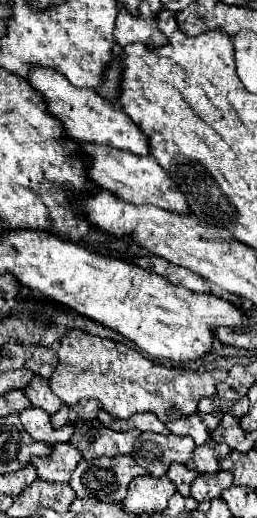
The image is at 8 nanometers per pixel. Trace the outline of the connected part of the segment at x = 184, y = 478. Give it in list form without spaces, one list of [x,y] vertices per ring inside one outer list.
[[[173,463],[167,471],[167,477],[175,483],[177,491],[183,495],[183,497],[189,497],[189,487],[191,487],[191,481],[197,477],[199,473],[195,469],[189,469],[181,463]]]

